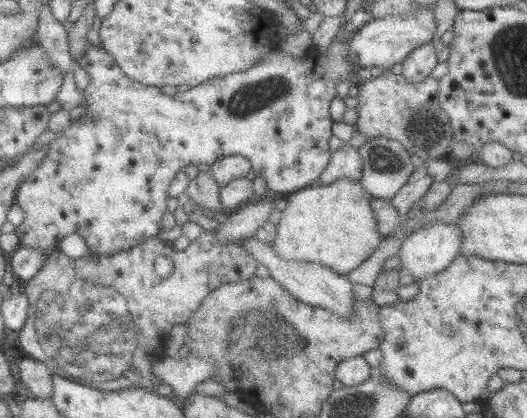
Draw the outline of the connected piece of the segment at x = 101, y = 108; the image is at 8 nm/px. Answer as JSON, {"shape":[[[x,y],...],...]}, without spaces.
{"shape":[[[341,25],[339,31],[332,39],[330,45],[325,52],[318,52],[315,48],[309,49],[300,59],[292,58],[288,53],[280,50],[278,45],[275,46],[273,52],[265,54],[252,68],[243,70],[242,72],[234,72],[226,74],[222,77],[209,78],[200,85],[189,87],[187,91],[177,91],[174,95],[166,95],[157,86],[148,86],[147,84],[136,82],[126,76],[122,67],[116,62],[116,59],[102,46],[100,48],[92,46],[89,42],[89,51],[84,54],[80,67],[84,68],[90,74],[91,81],[84,89],[85,100],[87,105],[85,112],[88,114],[88,120],[79,119],[76,125],[64,130],[56,140],[52,141],[48,146],[48,155],[38,166],[38,169],[20,185],[16,202],[23,206],[26,211],[25,221],[16,228],[18,236],[21,238],[23,245],[32,246],[36,250],[42,250],[46,260],[54,252],[60,252],[60,244],[69,234],[80,234],[84,237],[92,254],[96,255],[113,255],[138,246],[147,239],[156,237],[162,231],[162,220],[164,214],[168,212],[168,196],[169,191],[178,173],[182,173],[184,168],[189,164],[197,166],[198,164],[211,165],[220,157],[226,156],[242,156],[248,160],[251,169],[255,175],[260,176],[266,182],[266,188],[272,194],[283,194],[284,196],[294,193],[312,186],[322,174],[322,170],[326,168],[326,163],[330,160],[331,152],[328,147],[328,140],[331,138],[331,126],[333,121],[329,114],[329,105],[336,96],[334,84],[338,80],[344,83],[352,83],[352,76],[358,69],[351,60],[347,59],[347,42],[356,32],[343,33],[344,25]]]}

